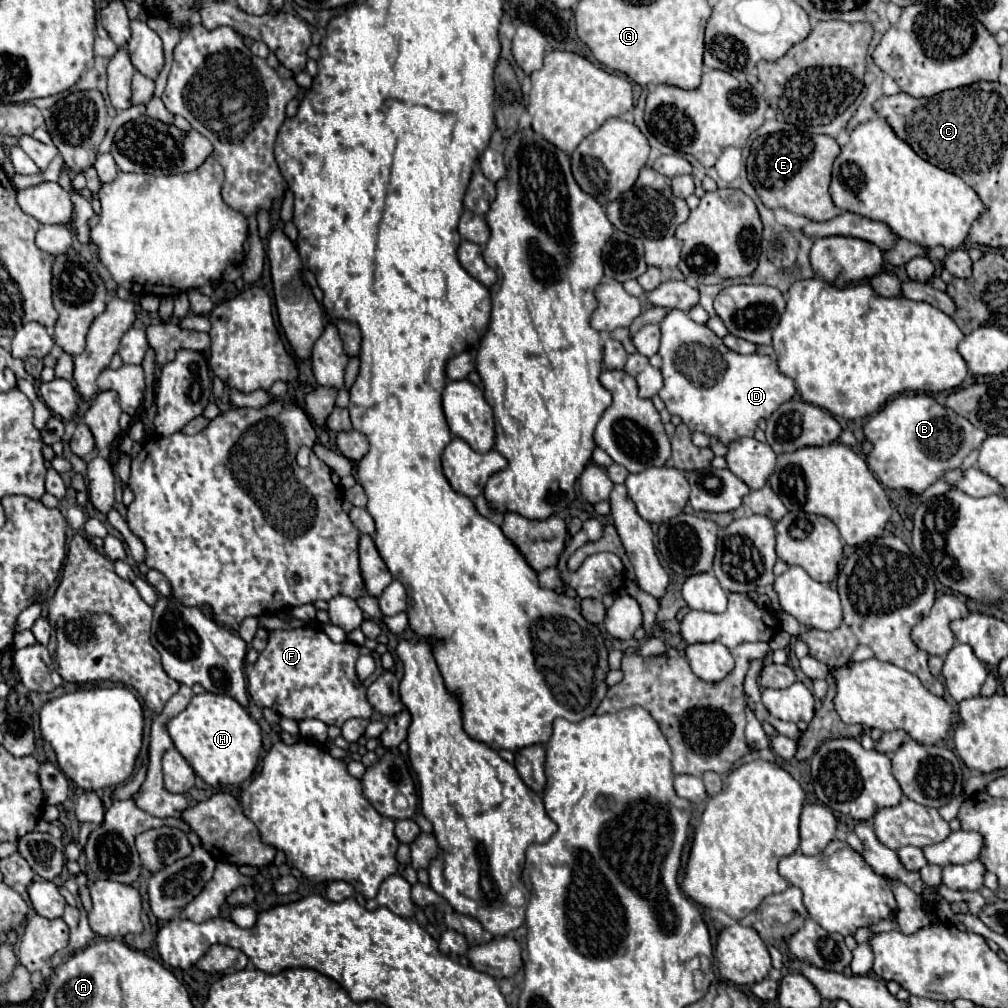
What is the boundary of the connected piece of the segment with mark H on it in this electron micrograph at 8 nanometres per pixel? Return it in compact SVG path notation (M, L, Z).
M204 692L194 696L186 710L168 722L168 734L184 760L210 786L242 784L248 780L262 750L260 726L234 698L224 694Z

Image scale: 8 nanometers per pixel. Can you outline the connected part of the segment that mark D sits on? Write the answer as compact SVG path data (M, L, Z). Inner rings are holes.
M670 310L660 322L662 342L662 378L664 386L660 398L670 414L682 418L690 432L716 436L722 444L730 444L744 436L754 436L758 422L768 418L780 404L788 402L794 394L794 382L780 374L772 356L750 354L742 356L724 346L708 326L696 324L686 312Z

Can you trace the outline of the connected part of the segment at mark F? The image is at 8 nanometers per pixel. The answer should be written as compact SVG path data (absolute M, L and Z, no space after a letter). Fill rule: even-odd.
M320 628L272 630L258 660L246 664L248 692L258 706L266 706L282 718L296 722L316 718L328 726L342 726L350 718L370 720L374 710L366 700L366 690L384 672L384 668L376 652L364 648L364 654L370 654L376 660L376 672L358 684L356 660L360 656L360 646L352 642L336 644Z

